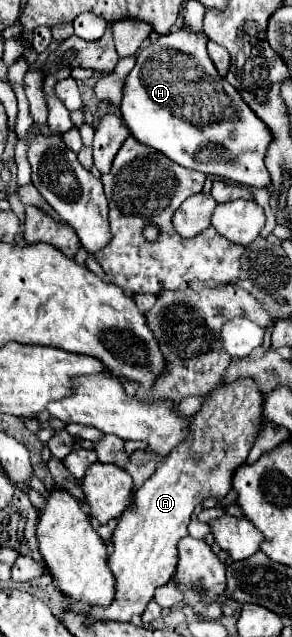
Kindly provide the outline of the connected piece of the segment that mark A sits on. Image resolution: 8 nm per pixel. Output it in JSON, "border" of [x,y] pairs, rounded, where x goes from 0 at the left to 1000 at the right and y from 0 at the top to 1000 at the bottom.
{"border":[[[832,595],[832,601],[757,604],[716,620],[709,633],[661,655],[654,689],[640,689],[627,702],[599,702],[599,708],[586,708],[586,714],[572,714],[572,721],[551,724],[538,739],[476,768],[462,768],[455,790],[408,812],[408,824],[387,837],[387,862],[373,868],[373,890],[401,909],[394,943],[366,953],[312,953],[305,972],[449,975],[455,965],[483,965],[497,959],[503,947],[531,934],[531,925],[565,918],[592,906],[606,890],[606,852],[640,840],[640,824],[654,818],[668,796],[688,793],[709,780],[771,780],[791,771],[805,733],[818,733],[846,721],[846,711],[873,695],[901,658],[894,642],[901,617],[873,611],[860,595]]]}

